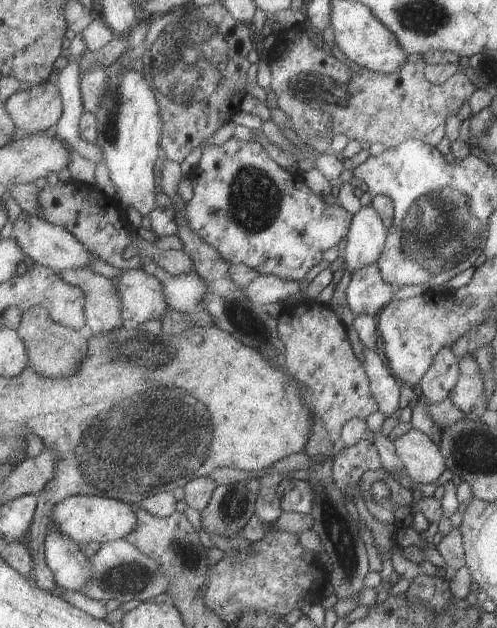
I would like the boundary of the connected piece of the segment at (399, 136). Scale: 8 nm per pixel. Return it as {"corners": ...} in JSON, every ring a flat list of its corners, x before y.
{"corners":[[302,26,285,28,277,34,277,39,270,54,271,90,274,91,278,108,288,116,293,129,300,140,321,154,329,153,330,144,336,135,346,135,349,140,383,143,392,148,402,142,416,139,432,146,445,136,448,116,458,113,464,101,476,91,476,85,462,72,455,73,444,83,434,85,425,76,423,56,407,56,406,63,394,73,378,73,366,68,352,71,348,65,339,61,329,49,318,49,309,39]]}

